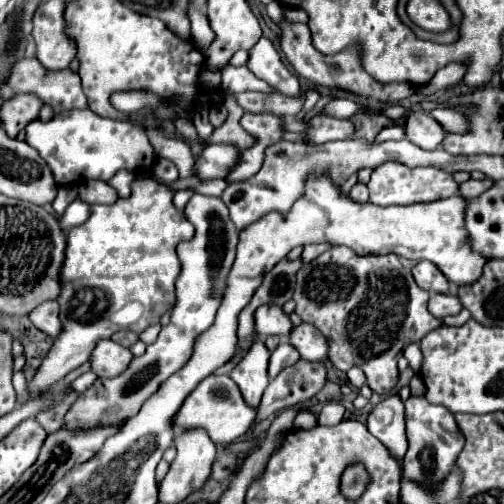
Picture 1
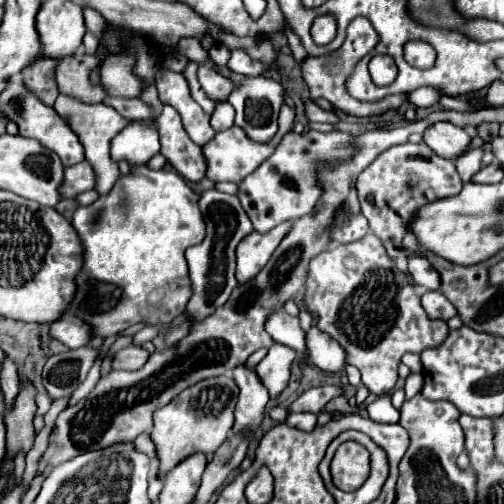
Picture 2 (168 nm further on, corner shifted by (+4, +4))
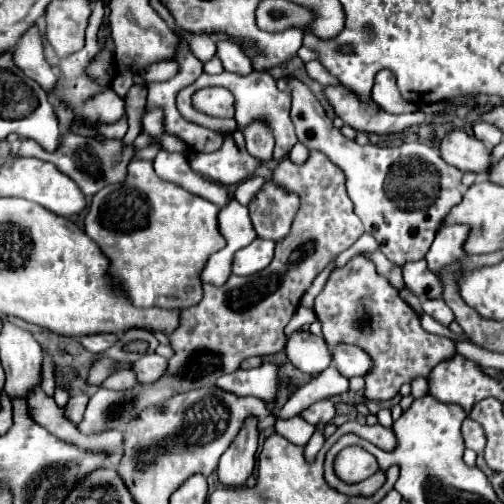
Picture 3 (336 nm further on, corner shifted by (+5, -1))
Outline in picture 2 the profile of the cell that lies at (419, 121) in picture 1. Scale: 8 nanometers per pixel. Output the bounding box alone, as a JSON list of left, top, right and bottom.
[422,121,472,159]

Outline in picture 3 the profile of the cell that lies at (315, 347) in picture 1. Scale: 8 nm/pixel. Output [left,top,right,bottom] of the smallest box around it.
[333,346,373,378]

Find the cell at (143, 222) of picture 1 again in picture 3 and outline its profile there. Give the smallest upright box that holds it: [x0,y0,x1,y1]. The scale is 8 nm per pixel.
[85,158,225,308]

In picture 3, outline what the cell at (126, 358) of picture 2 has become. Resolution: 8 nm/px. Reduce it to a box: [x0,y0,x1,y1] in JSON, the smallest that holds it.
[133,354,167,382]

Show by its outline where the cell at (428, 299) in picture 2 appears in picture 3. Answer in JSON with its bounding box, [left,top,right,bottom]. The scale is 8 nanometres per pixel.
[421,300,453,326]

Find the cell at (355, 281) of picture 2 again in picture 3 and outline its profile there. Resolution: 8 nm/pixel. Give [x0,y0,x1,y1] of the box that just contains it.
[315,256,455,400]

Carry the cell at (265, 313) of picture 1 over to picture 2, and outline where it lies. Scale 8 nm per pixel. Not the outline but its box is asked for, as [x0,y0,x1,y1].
[264,311,306,357]

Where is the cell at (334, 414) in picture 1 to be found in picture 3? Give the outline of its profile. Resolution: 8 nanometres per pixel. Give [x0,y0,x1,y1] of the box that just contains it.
[305,428,325,462]

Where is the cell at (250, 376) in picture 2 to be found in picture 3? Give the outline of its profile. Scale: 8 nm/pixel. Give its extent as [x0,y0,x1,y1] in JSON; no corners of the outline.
[217,416,259,488]

